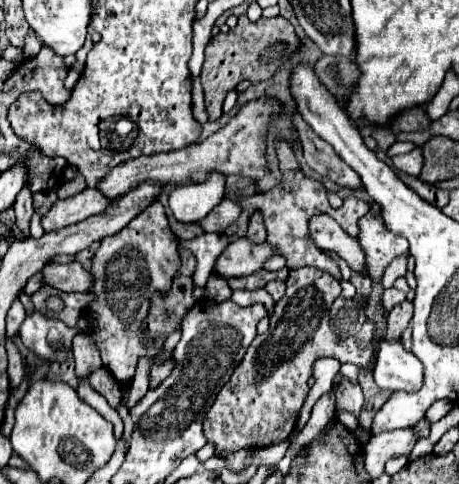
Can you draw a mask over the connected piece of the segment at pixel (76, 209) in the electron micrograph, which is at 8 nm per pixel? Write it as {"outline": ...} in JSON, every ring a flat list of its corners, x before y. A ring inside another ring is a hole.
{"outline":[[83,189,81,193,75,193,67,199,57,199,53,207,41,217,41,227,45,231,57,231,61,227,79,223,81,219,87,219,89,215,97,215,109,207,111,199,105,199,95,189]]}

